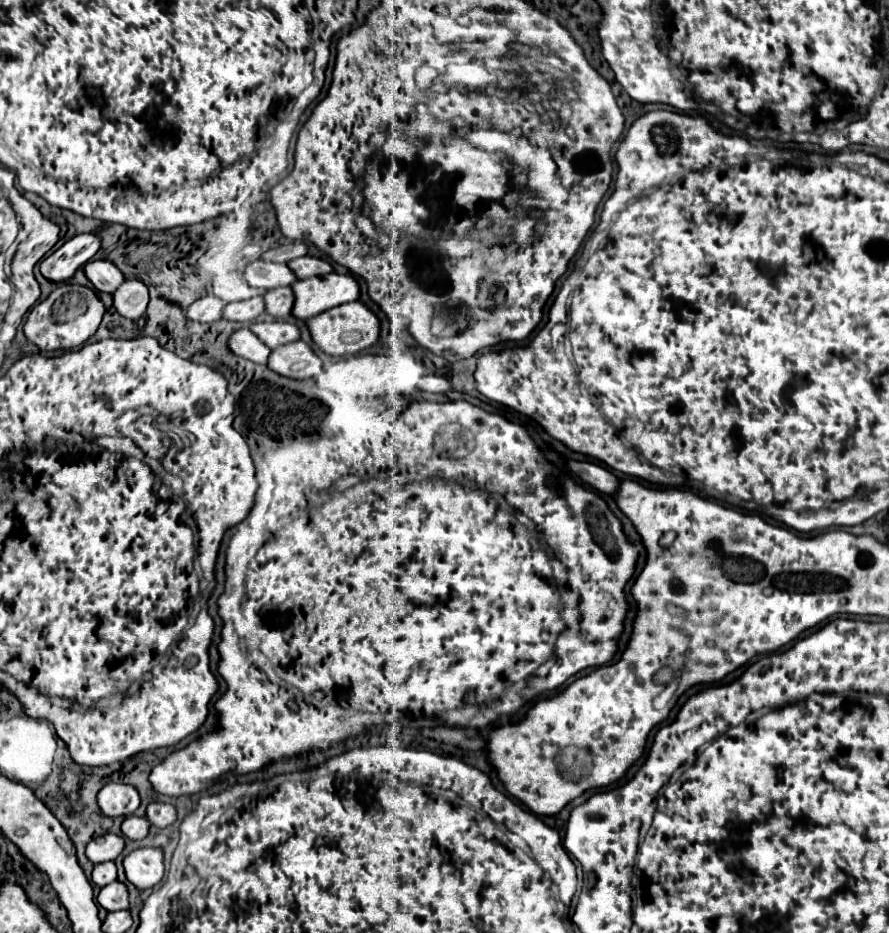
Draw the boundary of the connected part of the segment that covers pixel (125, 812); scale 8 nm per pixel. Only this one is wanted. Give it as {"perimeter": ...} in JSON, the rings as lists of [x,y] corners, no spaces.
{"perimeter":[[[108,783],[98,791],[98,807],[106,817],[128,817],[140,805],[140,795],[132,785]]]}

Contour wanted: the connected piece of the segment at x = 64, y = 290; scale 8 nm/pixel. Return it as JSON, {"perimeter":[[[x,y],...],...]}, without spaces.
{"perimeter":[[[62,283],[58,289],[50,293],[48,299],[40,301],[28,315],[24,323],[24,335],[30,343],[34,343],[42,351],[56,351],[56,349],[74,349],[80,347],[84,341],[88,341],[104,315],[104,305],[98,299],[96,291],[82,287],[82,285],[70,285]]]}

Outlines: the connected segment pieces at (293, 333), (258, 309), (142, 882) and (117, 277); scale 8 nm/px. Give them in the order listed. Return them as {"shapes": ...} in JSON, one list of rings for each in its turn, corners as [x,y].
{"shapes":[[[[262,321],[262,323],[250,323],[248,329],[270,349],[276,349],[280,345],[292,343],[300,339],[300,331],[296,325],[286,321]]],[[[252,297],[246,301],[236,301],[236,303],[228,303],[222,309],[222,317],[228,321],[254,321],[264,313],[264,303],[262,297]]],[[[156,847],[136,849],[124,857],[124,875],[138,889],[150,889],[164,877],[164,855]]],[[[90,261],[84,267],[86,277],[90,279],[90,283],[104,293],[114,293],[122,283],[124,283],[124,275],[120,273],[120,269],[110,263],[110,261]]]]}

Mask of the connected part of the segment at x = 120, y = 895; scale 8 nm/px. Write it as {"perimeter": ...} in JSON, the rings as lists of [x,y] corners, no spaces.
{"perimeter":[[[112,881],[106,887],[100,889],[98,897],[96,897],[98,905],[104,907],[106,911],[120,911],[120,909],[128,909],[128,889],[124,883],[120,881]]]}

